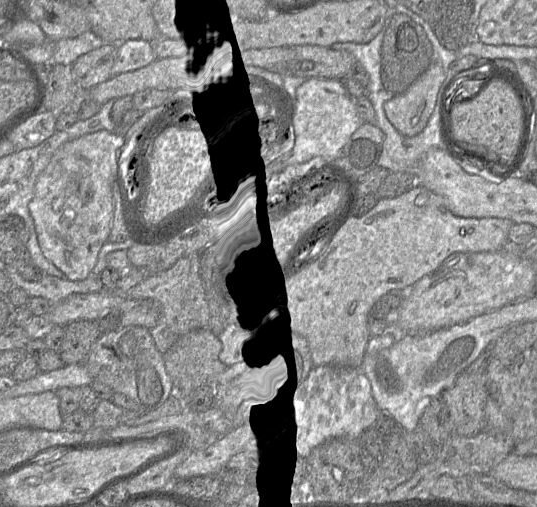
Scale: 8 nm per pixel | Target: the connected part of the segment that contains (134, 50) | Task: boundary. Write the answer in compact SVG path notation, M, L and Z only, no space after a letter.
M129 39L118 46L111 76L142 68L153 61L155 61L155 52L150 41Z

